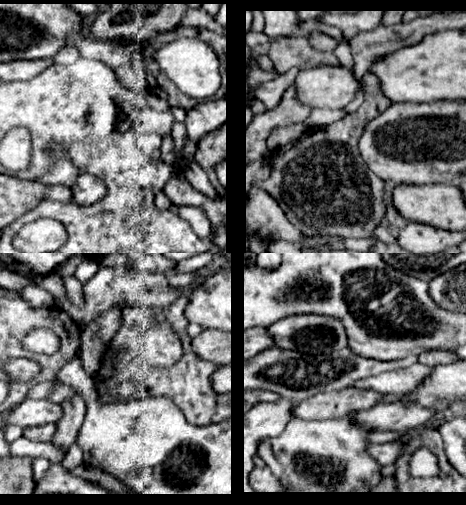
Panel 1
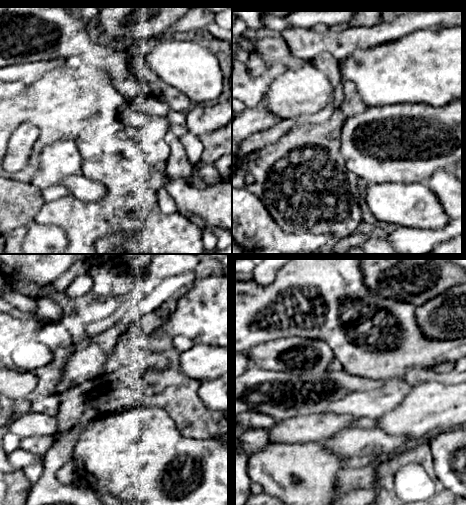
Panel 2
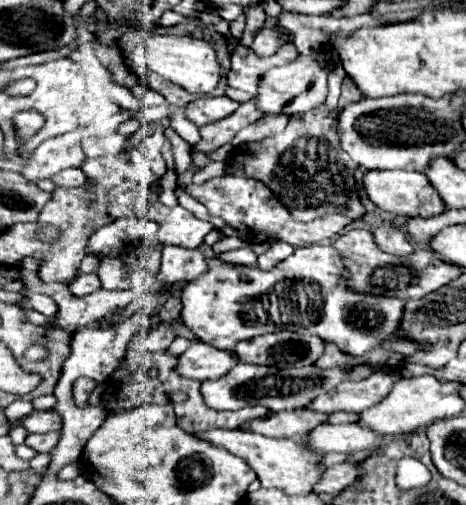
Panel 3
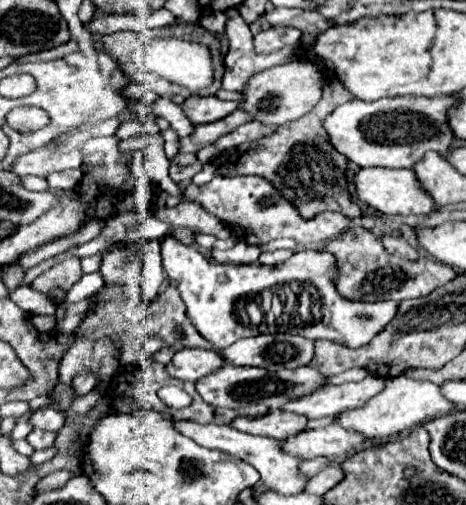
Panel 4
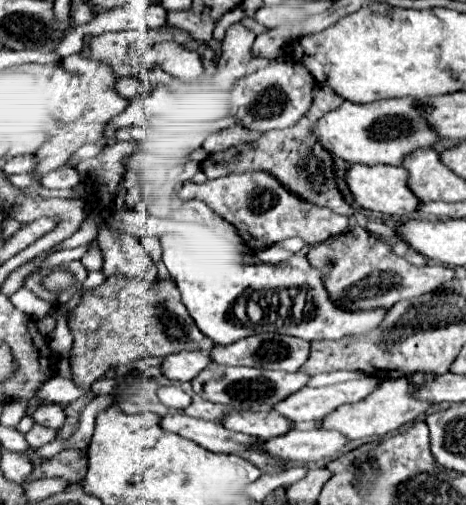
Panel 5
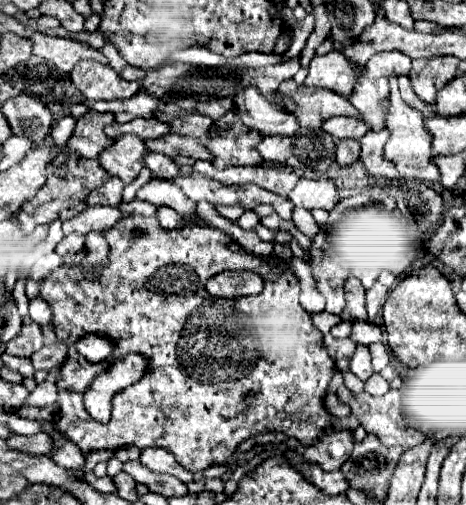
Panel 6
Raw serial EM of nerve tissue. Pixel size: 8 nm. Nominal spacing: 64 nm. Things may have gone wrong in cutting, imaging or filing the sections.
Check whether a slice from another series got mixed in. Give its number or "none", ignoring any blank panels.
6

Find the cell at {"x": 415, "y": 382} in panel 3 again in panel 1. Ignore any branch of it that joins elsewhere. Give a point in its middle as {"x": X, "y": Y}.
{"x": 458, "y": 382}

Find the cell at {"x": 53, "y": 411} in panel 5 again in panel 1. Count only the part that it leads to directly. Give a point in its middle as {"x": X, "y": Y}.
{"x": 31, "y": 414}

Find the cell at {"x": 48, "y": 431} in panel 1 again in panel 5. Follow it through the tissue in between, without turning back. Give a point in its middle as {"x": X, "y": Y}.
{"x": 39, "y": 436}

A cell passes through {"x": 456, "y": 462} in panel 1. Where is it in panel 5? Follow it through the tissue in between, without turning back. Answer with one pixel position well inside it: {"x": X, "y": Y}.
{"x": 464, "y": 438}

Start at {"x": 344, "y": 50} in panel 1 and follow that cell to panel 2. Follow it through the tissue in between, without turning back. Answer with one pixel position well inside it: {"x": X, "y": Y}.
{"x": 326, "y": 62}

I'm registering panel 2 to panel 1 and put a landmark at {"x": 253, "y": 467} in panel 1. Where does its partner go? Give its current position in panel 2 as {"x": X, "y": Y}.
{"x": 245, "y": 487}

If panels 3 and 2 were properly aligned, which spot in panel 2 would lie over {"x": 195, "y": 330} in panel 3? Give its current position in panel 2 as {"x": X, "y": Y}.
{"x": 188, "y": 332}

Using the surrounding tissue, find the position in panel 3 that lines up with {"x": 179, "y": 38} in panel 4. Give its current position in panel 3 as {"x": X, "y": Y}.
{"x": 179, "y": 38}

